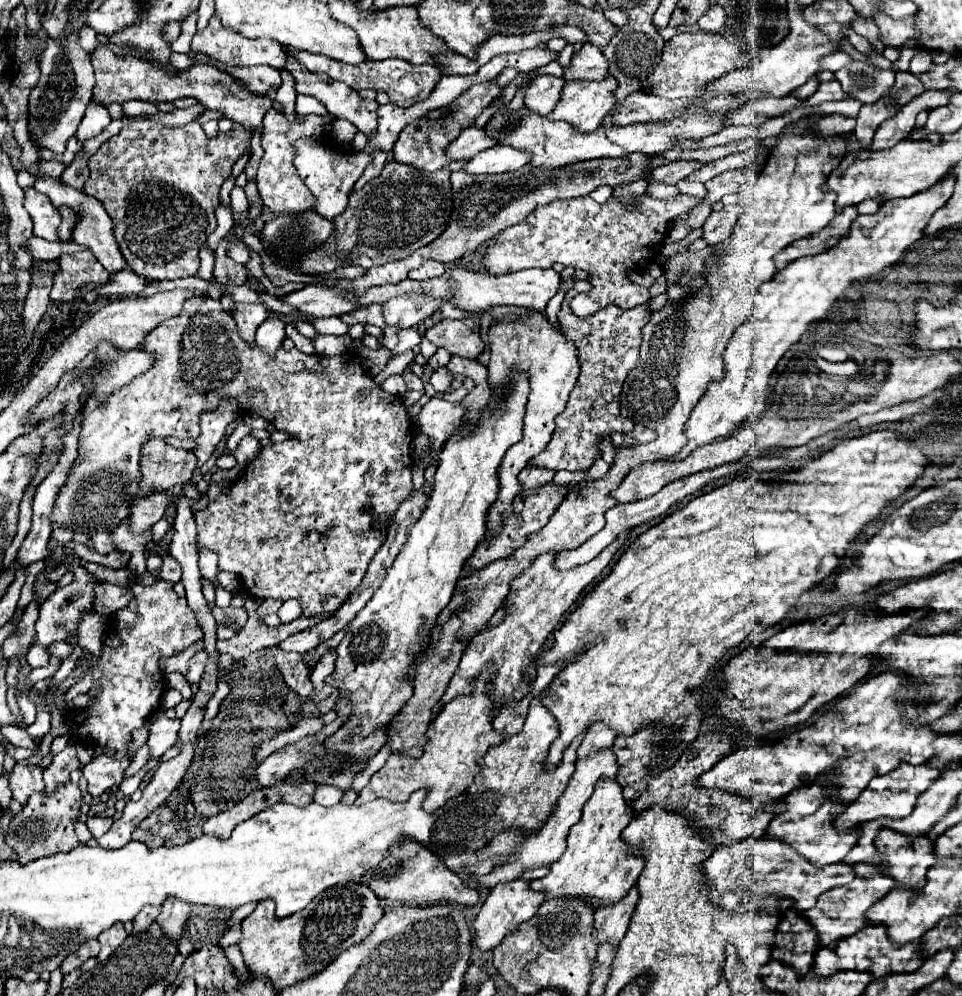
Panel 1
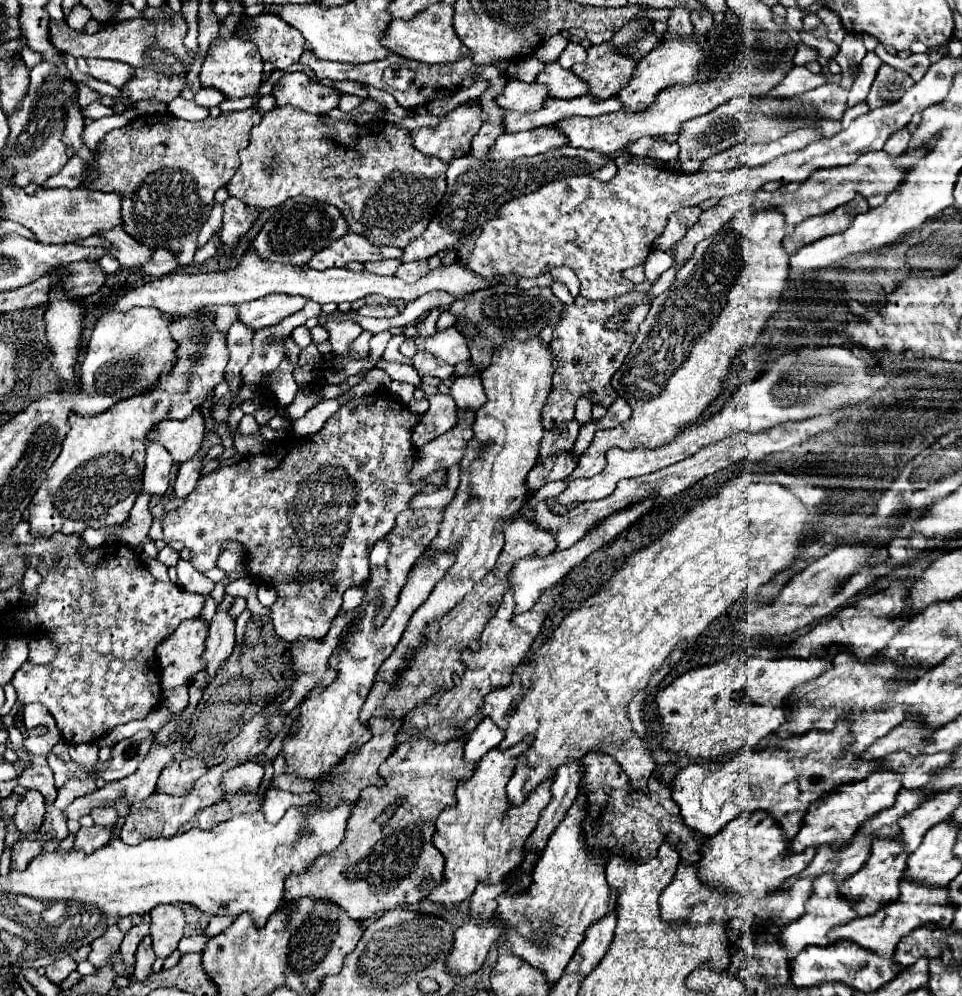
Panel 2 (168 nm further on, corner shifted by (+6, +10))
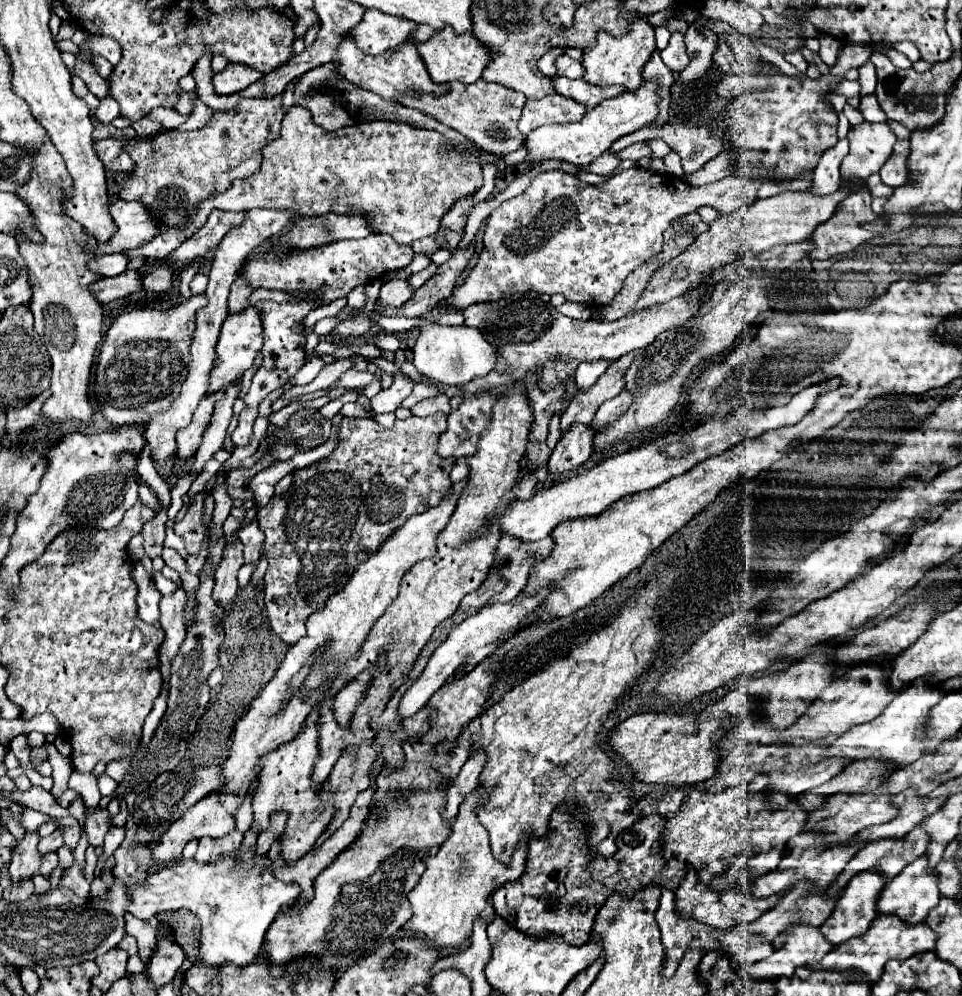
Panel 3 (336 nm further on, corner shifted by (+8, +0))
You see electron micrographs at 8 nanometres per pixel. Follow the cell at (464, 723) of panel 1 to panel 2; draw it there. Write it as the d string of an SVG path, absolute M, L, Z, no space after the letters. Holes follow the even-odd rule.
M412 733L412 737L400 743L380 767L380 775L386 783L360 793L360 803L352 809L347 821L344 841L332 855L320 855L306 873L286 879L286 903L304 895L330 899L344 907L352 919L364 921L388 909L418 903L436 885L442 885L444 857L432 845L432 835L440 811L446 805L454 805L454 789L460 775L472 773L472 769L464 765L464 745L464 737L436 743L428 737L420 737L420 733ZM396 799L402 799L402 803L392 819L378 825L376 817Z

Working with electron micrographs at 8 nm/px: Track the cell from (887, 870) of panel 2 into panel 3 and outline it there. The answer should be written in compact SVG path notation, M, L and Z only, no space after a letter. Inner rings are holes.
M864 871L862 875L854 875L850 879L850 883L844 887L840 897L836 899L836 905L834 905L830 917L820 925L822 935L826 935L826 941L830 941L832 947L838 947L846 939L852 939L852 937L866 933L866 929L870 927L870 923L878 915L876 913L876 901L878 901L878 895L880 895L884 885L886 885L886 879L876 871Z

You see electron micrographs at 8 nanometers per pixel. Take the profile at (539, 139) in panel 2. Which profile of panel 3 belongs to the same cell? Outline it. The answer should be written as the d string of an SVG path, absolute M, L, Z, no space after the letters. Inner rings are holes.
M656 81L642 83L636 91L626 91L614 99L600 103L598 107L586 111L582 121L566 123L566 125L544 125L534 129L528 139L528 161L544 161L544 159L558 159L568 161L574 165L590 165L596 157L610 149L610 145L640 127L650 125L658 115L658 95L656 95Z

